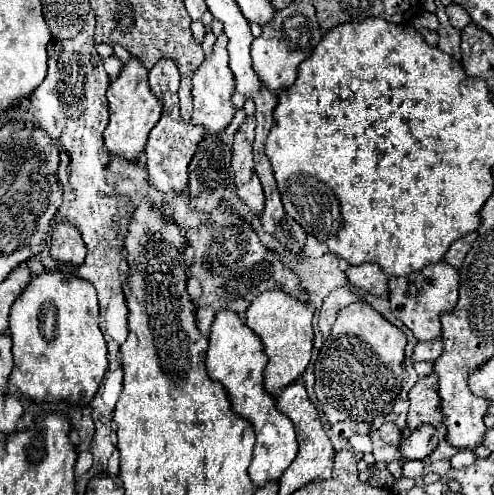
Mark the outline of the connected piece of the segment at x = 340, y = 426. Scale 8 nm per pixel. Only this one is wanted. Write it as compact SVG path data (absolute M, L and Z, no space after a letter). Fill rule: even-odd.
M341 421L333 425L333 433L339 437L349 439L351 435L369 435L371 425L369 423L351 423L351 421Z

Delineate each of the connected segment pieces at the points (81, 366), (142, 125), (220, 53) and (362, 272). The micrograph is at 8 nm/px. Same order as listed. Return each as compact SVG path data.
M51 269L33 275L29 285L17 297L9 313L9 331L13 339L13 373L11 383L35 401L71 401L79 405L91 403L99 383L107 371L107 343L99 329L99 305L95 287L73 275L71 271Z
M131 57L123 67L117 79L111 81L109 89L107 89L107 99L109 99L109 125L103 133L105 137L105 147L111 153L117 153L129 161L137 159L139 153L145 149L149 131L157 125L159 117L161 117L161 99L155 97L149 89L147 83L147 69L135 59Z
M219 35L215 45L213 45L213 53L209 57L205 57L205 61L199 65L199 69L193 75L191 121L195 121L195 125L205 125L205 129L213 135L221 133L235 115L235 107L233 107L233 101L231 101L231 93L235 89L235 77L233 77L233 71L229 69L227 59L229 59L227 57L227 37Z
M363 263L363 265L357 265L357 267L349 267L347 277L349 277L351 285L355 285L359 289L365 289L371 295L387 297L387 293L389 293L387 275L375 263Z

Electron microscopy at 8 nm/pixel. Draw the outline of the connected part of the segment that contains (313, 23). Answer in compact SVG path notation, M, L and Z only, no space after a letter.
M293 1L285 9L277 11L273 21L269 25L263 25L261 37L253 39L251 45L251 57L253 57L253 69L257 71L261 83L277 93L281 87L289 87L297 79L297 69L301 61L305 61L311 51L321 41L323 33L319 27L319 21L315 17L313 5L307 5L303 1Z

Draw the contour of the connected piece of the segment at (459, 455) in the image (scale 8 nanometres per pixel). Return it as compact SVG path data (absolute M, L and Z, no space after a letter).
M459 450L451 459L453 468L460 469L471 465L476 459L476 455L470 450Z

